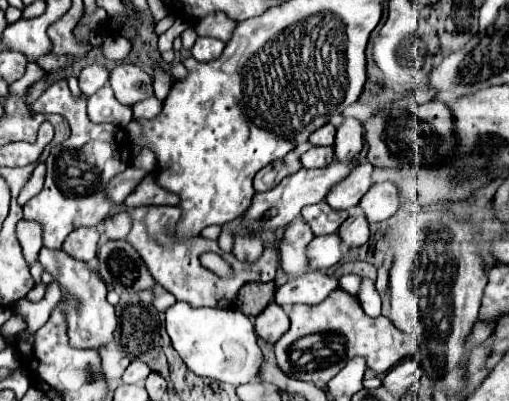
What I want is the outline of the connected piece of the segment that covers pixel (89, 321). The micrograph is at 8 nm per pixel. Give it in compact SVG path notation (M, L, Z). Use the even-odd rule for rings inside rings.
M41 249L39 253L39 263L47 273L53 275L53 279L61 285L61 291L67 293L69 297L65 299L65 319L67 319L67 335L73 347L79 349L103 349L105 345L111 343L113 331L117 327L117 317L115 317L115 307L107 303L107 287L99 279L97 271L91 271L87 263L71 259L67 253L61 249Z

